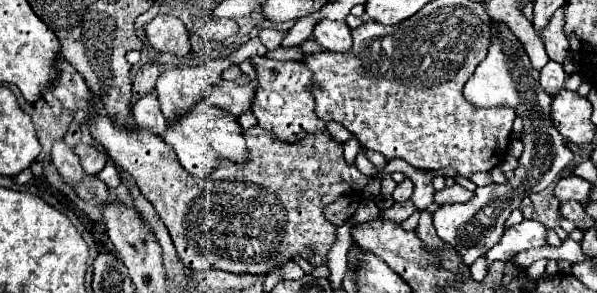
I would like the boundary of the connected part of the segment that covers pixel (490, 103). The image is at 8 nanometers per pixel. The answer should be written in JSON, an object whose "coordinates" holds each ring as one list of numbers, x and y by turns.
{"coordinates":[[492,21,488,53,464,85,464,99,474,107,512,107,516,115,524,121,524,151,520,157,520,165,514,169,514,179,510,179,506,185,478,187,472,201,442,205,434,213,434,227,438,237,446,243,452,243,462,255,462,261,466,265,472,265,476,257,486,255,488,249,498,243,500,235,504,235,504,223,512,209,516,209,530,193,538,193,552,185,562,169,566,169,566,165,572,161,574,153,564,143,558,129,552,125,552,95,542,91,538,69,532,67,532,61,524,51,522,41,502,21]]}

